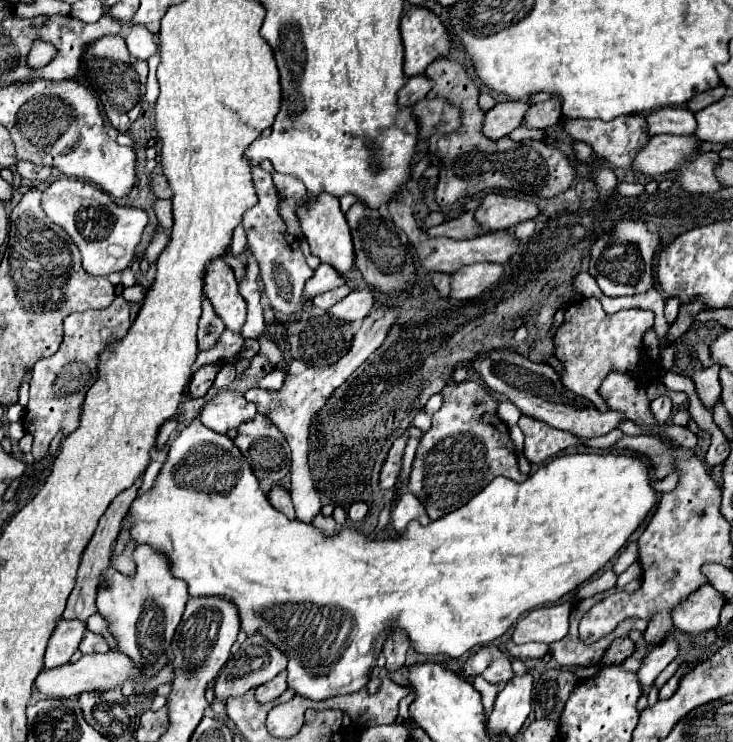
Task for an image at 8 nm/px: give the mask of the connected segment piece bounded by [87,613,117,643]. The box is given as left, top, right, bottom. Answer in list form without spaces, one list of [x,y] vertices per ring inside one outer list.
[[[95,613],[95,615],[91,615],[91,617],[87,619],[87,629],[89,629],[91,633],[103,637],[105,641],[107,641],[107,635],[109,635],[109,637],[113,639],[113,643],[117,643],[117,639],[113,637],[113,633],[111,633],[111,629],[109,629],[109,621],[107,621],[101,613]]]

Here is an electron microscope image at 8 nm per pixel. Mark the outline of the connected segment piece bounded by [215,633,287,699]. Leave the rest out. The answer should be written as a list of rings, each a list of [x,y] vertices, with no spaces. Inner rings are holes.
[[[255,633],[253,637],[247,637],[247,641],[239,647],[239,651],[227,661],[227,665],[221,669],[221,673],[215,679],[215,697],[227,699],[243,695],[249,689],[255,689],[257,685],[263,685],[271,681],[277,673],[281,673],[287,667],[287,655],[277,649],[271,641],[263,639],[261,633]]]

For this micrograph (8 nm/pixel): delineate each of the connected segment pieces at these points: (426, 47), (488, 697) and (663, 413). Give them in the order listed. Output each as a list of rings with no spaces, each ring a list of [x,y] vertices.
[[[411,7],[401,19],[405,45],[405,75],[421,75],[435,59],[447,57],[453,49],[453,35],[439,15],[427,7]]]
[[[479,675],[473,679],[473,687],[481,693],[485,713],[489,713],[489,711],[493,709],[493,703],[495,703],[495,697],[497,697],[497,693],[499,693],[499,687],[497,687],[497,685],[491,685],[489,681],[485,681],[485,679],[479,677]]]
[[[657,397],[655,401],[651,401],[651,413],[655,415],[655,419],[659,421],[659,423],[667,423],[667,419],[669,419],[669,415],[671,415],[671,399],[669,397]]]

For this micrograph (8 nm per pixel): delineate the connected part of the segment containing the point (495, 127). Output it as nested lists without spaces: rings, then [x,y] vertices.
[[[503,101],[497,103],[491,111],[485,115],[483,123],[483,133],[491,139],[501,139],[509,135],[513,129],[523,125],[525,113],[531,107],[527,101]]]

